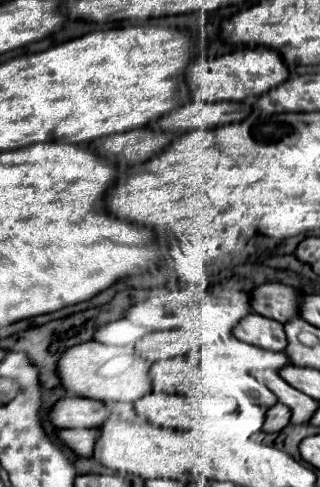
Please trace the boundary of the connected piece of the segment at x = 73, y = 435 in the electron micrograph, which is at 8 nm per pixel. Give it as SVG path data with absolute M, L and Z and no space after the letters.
M60 429L58 439L70 447L80 457L92 457L92 447L96 443L96 429Z

